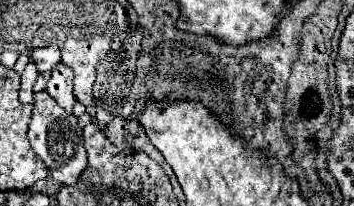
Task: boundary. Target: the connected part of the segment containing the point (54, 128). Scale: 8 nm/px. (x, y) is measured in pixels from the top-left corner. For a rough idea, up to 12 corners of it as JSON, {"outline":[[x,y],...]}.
{"outline":[[48,92],[34,94],[28,140],[54,182],[86,168],[82,128]]}

